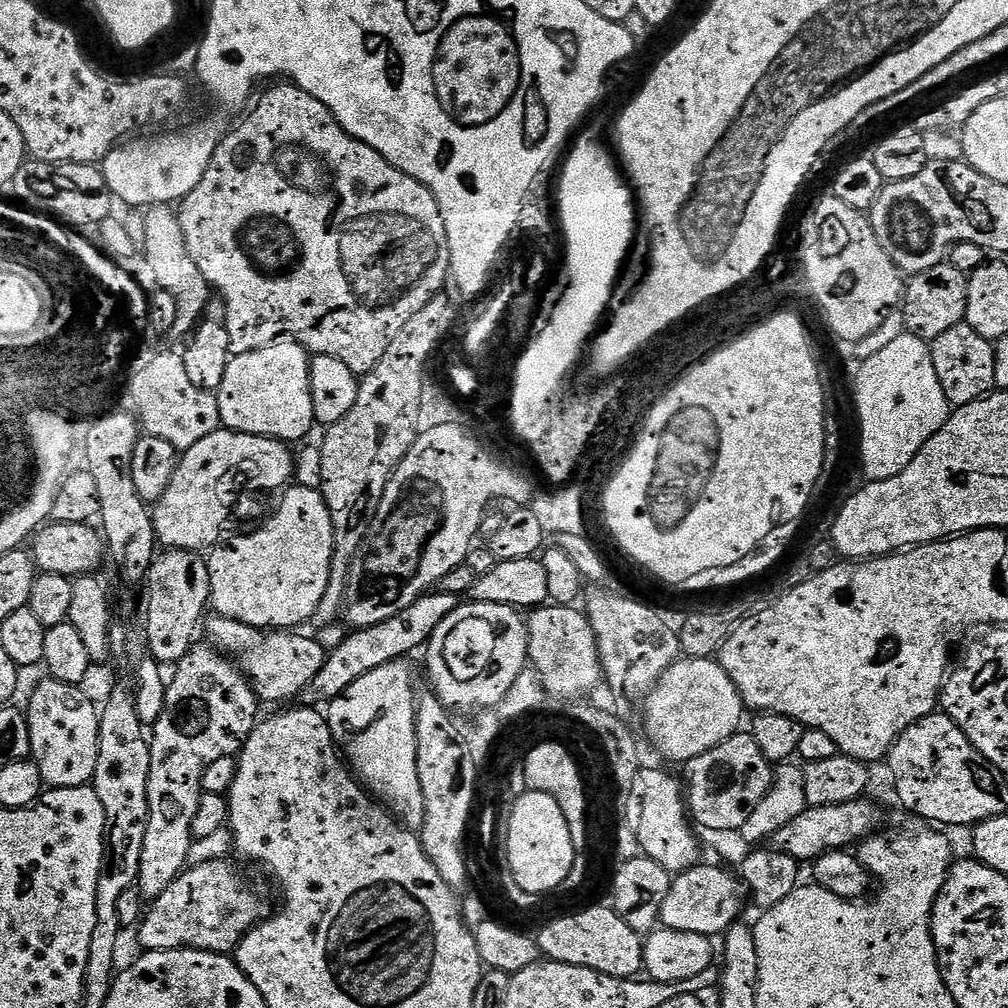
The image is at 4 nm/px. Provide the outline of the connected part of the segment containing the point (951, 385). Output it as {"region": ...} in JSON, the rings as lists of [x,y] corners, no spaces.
{"region":[[[968,323],[950,326],[946,334],[938,334],[938,338],[931,341],[930,347],[934,370],[938,374],[938,382],[942,382],[942,394],[946,394],[949,405],[961,408],[989,395],[996,388],[994,382],[996,350],[993,341],[982,338],[982,334],[978,334],[978,330],[971,328]]]}

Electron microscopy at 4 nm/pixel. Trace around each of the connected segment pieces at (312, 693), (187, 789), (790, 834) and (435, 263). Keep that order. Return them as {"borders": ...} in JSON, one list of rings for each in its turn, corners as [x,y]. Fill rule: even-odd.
{"borders":[[[[439,590],[428,593],[425,596],[396,614],[394,618],[378,623],[376,626],[366,627],[353,631],[352,635],[344,639],[333,651],[325,657],[322,670],[314,678],[310,686],[304,688],[302,700],[305,705],[318,706],[332,701],[335,697],[343,695],[363,674],[386,665],[390,661],[405,659],[408,653],[420,649],[431,639],[433,630],[441,624],[445,617],[462,603],[461,597],[452,593],[444,593]]],[[[193,643],[192,649],[174,666],[176,673],[170,676],[164,690],[164,709],[150,732],[150,818],[146,826],[146,842],[142,846],[142,866],[138,866],[140,895],[148,902],[158,899],[185,871],[187,855],[194,841],[192,827],[204,787],[204,772],[213,762],[218,762],[218,758],[236,756],[261,715],[257,694],[243,671],[211,643],[200,643]]],[[[861,798],[834,806],[809,806],[770,837],[771,847],[782,854],[790,854],[801,862],[815,862],[827,852],[851,849],[883,829],[880,827],[884,824],[884,812],[868,799]]],[[[284,82],[281,88],[272,88],[260,101],[256,104],[256,109],[233,130],[229,136],[225,135],[219,146],[214,150],[214,158],[210,158],[210,166],[206,166],[206,174],[202,174],[202,182],[198,182],[198,186],[194,186],[194,190],[190,190],[190,194],[178,204],[178,215],[180,225],[182,226],[182,234],[186,238],[186,250],[190,250],[190,258],[194,262],[194,266],[198,268],[202,274],[202,278],[208,283],[209,289],[214,290],[224,299],[224,316],[222,315],[222,323],[224,329],[230,334],[230,346],[232,347],[233,356],[241,356],[247,352],[253,352],[259,348],[264,348],[267,344],[277,343],[281,338],[288,337],[296,341],[298,344],[304,345],[309,353],[317,356],[329,356],[330,358],[338,358],[342,362],[346,362],[346,366],[350,366],[350,370],[357,374],[366,374],[375,366],[382,358],[382,354],[386,354],[386,350],[390,346],[390,342],[394,342],[394,338],[398,335],[398,330],[402,330],[402,326],[406,326],[406,322],[410,322],[410,318],[414,318],[414,314],[425,311],[429,307],[428,304],[440,291],[444,288],[444,283],[449,283],[450,269],[450,250],[448,249],[448,239],[446,238],[446,226],[442,222],[442,214],[438,202],[434,198],[434,194],[426,186],[422,186],[422,182],[418,182],[414,178],[410,178],[410,174],[402,174],[402,170],[398,170],[394,166],[390,166],[390,162],[386,162],[386,158],[382,158],[382,154],[378,154],[378,150],[374,150],[370,146],[366,146],[358,138],[354,138],[348,133],[334,118],[334,114],[322,102],[318,102],[318,98],[314,98],[310,94],[306,94],[306,90],[297,88],[291,82]]]]}

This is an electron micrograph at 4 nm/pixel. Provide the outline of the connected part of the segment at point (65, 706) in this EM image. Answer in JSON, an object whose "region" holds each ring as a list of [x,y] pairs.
{"region":[[[45,678],[40,685],[32,692],[32,697],[28,700],[28,708],[26,707],[26,715],[28,717],[28,747],[30,749],[31,759],[38,766],[40,776],[48,788],[82,788],[91,785],[96,779],[96,767],[98,766],[98,734],[100,733],[100,714],[98,704],[95,704],[86,693],[84,688],[75,684],[67,684],[64,681],[55,680],[53,678]]]}

